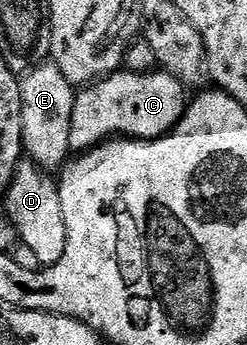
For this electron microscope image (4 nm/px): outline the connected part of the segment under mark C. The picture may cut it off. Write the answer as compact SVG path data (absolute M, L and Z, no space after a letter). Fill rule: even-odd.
M120 69L114 75L84 86L75 96L73 105L73 121L69 129L69 145L72 152L86 153L100 143L108 142L116 137L130 137L132 139L159 139L168 134L183 117L187 109L189 95L186 95L185 85L168 71L154 69L142 75L139 71Z

